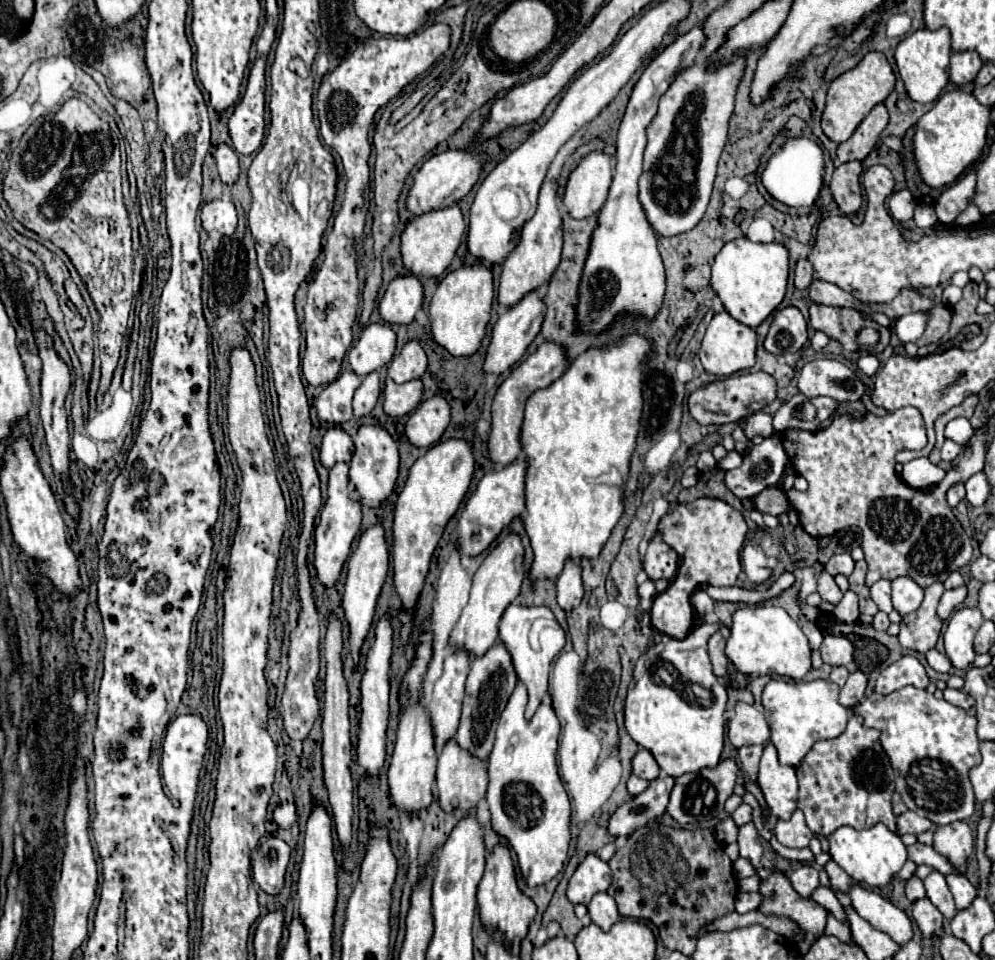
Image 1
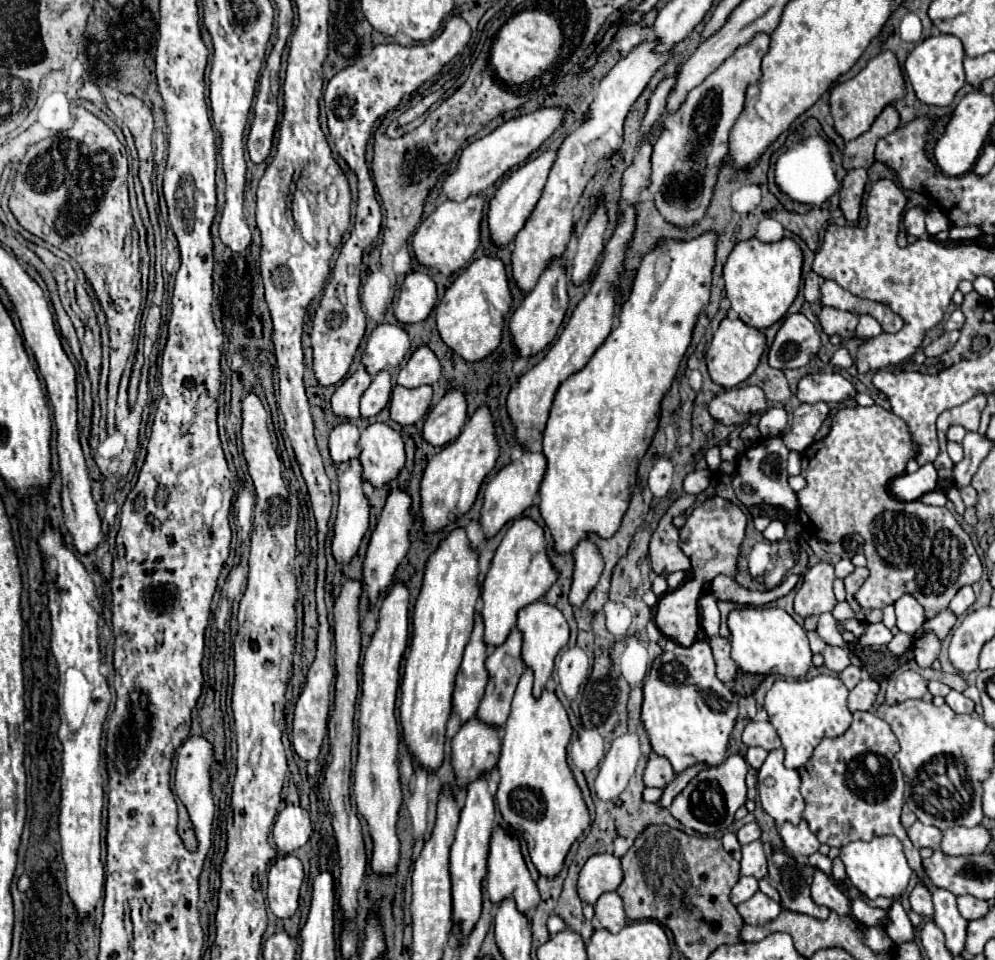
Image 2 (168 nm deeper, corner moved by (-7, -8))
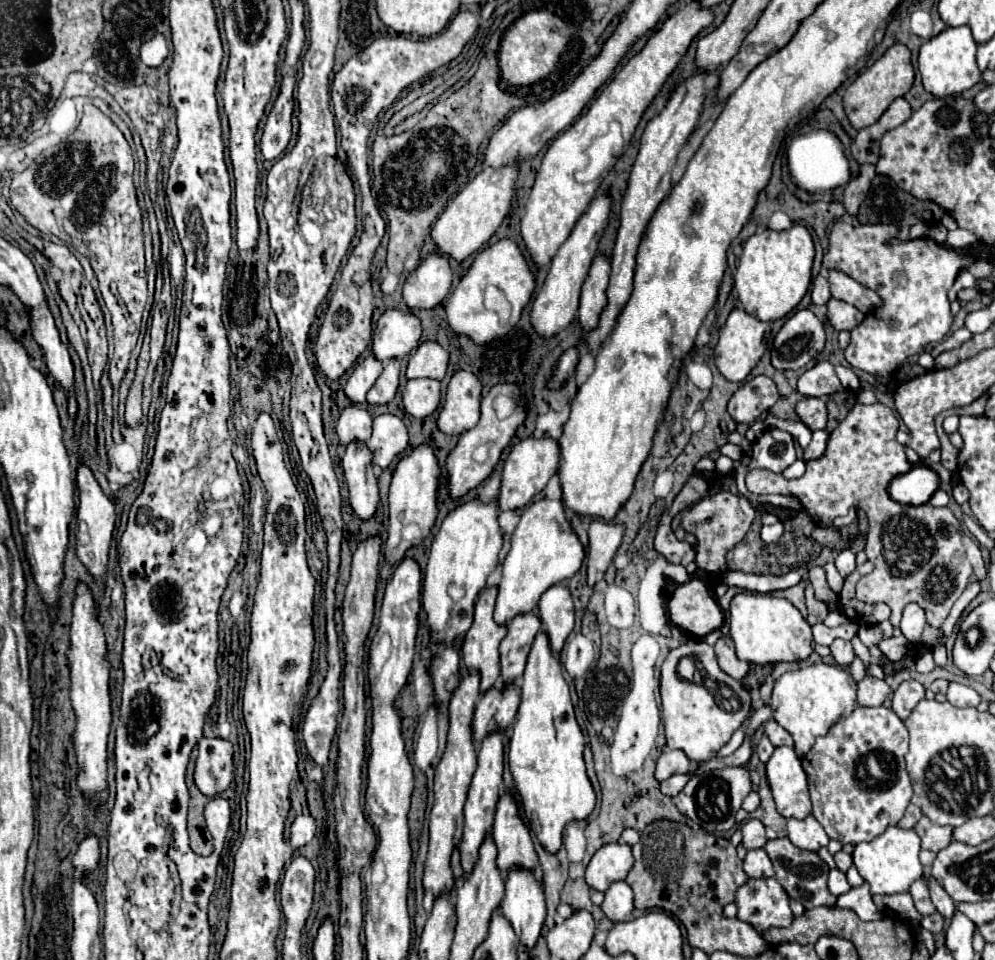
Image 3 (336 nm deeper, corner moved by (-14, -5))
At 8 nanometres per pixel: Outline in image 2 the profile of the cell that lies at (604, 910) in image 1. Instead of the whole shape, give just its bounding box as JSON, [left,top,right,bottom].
[594,891,626,933]

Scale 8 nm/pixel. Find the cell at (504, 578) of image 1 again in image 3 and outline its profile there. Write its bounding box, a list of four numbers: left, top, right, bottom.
[495,498,583,626]

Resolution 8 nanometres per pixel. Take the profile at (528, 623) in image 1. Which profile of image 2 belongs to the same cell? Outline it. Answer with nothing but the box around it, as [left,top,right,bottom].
[516,601,568,697]

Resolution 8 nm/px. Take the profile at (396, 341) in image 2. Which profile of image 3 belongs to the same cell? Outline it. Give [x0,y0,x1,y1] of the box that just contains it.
[373,310,421,364]

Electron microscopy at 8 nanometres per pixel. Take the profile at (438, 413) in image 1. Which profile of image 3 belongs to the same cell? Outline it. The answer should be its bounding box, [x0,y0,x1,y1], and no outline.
[437,370,481,436]

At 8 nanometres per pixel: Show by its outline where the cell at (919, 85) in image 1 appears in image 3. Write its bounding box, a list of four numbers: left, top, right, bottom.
[917,26,979,98]

